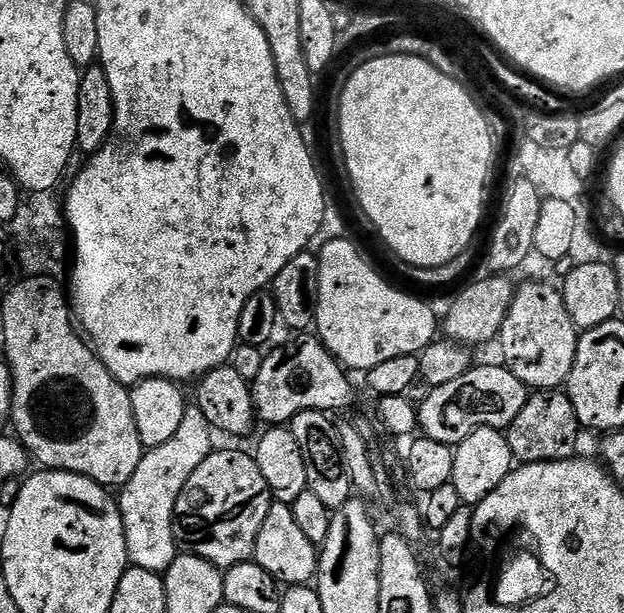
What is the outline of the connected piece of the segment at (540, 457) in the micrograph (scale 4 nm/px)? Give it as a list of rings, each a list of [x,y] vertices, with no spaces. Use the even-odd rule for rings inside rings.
[[[532,390],[521,413],[513,417],[513,421],[505,429],[505,434],[516,464],[552,463],[576,458],[578,451],[575,450],[579,447],[581,428],[577,413],[573,409],[573,401],[567,396],[566,390]]]

